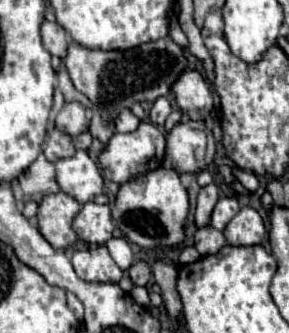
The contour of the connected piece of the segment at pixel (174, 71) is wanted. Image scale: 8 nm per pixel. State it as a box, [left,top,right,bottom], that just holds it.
[64,37,188,143]

